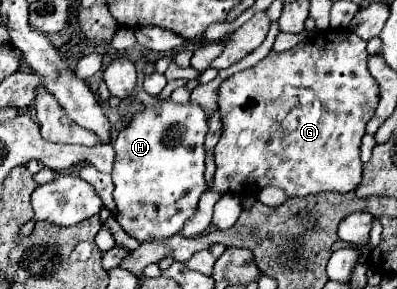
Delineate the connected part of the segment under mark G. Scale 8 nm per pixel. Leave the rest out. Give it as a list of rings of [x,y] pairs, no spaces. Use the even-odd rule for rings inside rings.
[[[345,29],[345,35],[337,35],[337,43],[301,43],[289,51],[283,53],[275,53],[271,51],[265,59],[261,59],[255,67],[245,69],[241,73],[231,75],[229,79],[225,79],[217,91],[217,103],[219,103],[219,113],[221,113],[221,123],[223,123],[223,133],[221,139],[215,147],[215,177],[213,177],[213,191],[219,193],[241,193],[241,197],[253,197],[257,193],[257,189],[265,189],[267,185],[275,185],[279,189],[283,189],[289,197],[305,197],[311,193],[321,193],[321,191],[339,191],[339,193],[347,193],[353,191],[359,183],[361,183],[361,137],[365,135],[365,125],[367,121],[373,117],[375,109],[377,109],[377,101],[379,101],[379,85],[377,81],[371,77],[369,69],[367,69],[367,49],[365,49],[365,41],[361,37],[357,37],[353,31]]]

